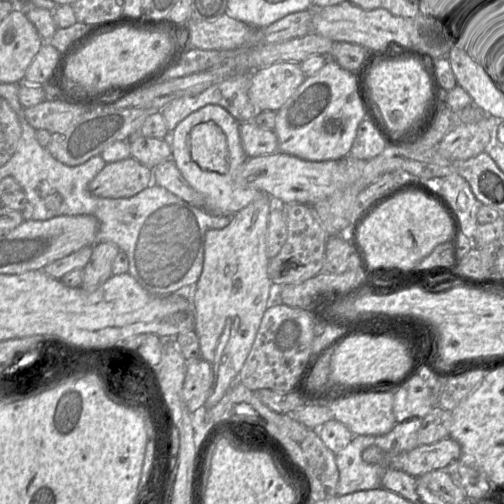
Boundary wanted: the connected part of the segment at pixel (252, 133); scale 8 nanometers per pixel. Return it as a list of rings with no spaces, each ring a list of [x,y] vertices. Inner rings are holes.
[[[253,121],[240,123],[240,138],[248,157],[272,154],[278,151],[278,138],[273,129],[264,129]]]

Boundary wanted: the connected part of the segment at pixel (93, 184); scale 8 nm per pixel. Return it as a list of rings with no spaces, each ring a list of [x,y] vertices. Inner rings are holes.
[[[129,157],[107,163],[89,183],[88,190],[99,198],[130,198],[152,183],[152,169]]]

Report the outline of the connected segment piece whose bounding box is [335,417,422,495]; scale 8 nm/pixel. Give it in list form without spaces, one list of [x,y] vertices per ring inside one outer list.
[[[416,417],[396,423],[394,428],[385,435],[354,435],[348,446],[335,455],[339,472],[337,495],[380,488],[382,486],[382,478],[388,470],[391,459],[419,446],[418,432],[421,424],[422,419]]]

